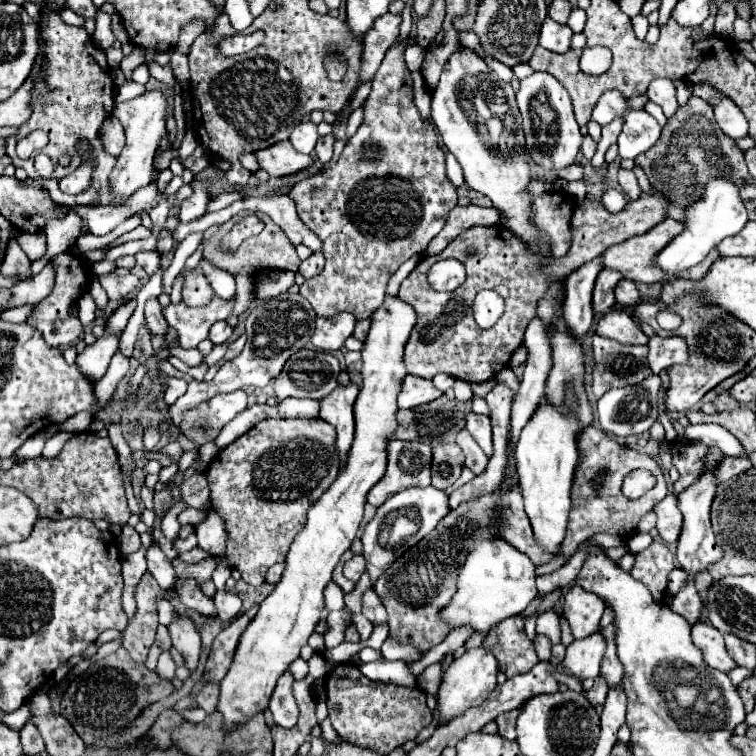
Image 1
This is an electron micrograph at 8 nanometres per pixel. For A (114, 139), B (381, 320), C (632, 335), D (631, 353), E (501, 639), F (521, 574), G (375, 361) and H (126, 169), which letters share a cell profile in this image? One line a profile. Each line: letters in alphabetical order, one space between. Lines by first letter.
A
B G
C
D
E
F
H

